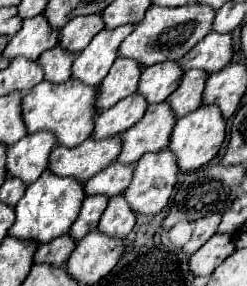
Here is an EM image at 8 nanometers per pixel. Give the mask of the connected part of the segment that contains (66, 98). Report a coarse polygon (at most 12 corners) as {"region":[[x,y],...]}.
{"region":[[43,80],[23,96],[29,132],[63,146],[93,132],[97,86]]}

